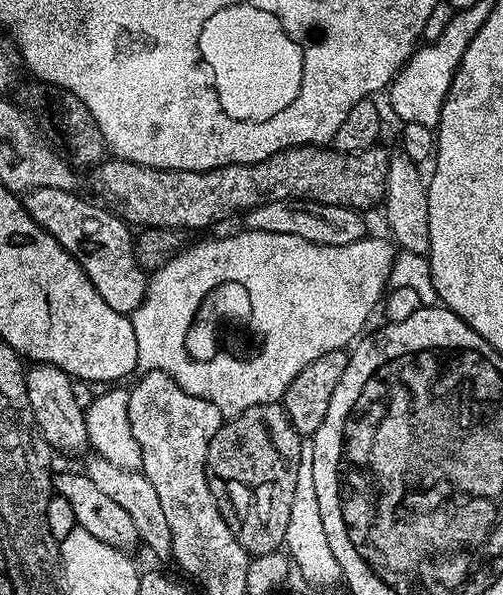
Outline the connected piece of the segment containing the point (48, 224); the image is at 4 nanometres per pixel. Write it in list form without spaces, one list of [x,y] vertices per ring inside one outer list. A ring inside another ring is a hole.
[[[39,187],[24,194],[23,204],[27,215],[31,215],[43,231],[50,233],[77,260],[95,291],[103,295],[107,307],[111,307],[111,311],[132,315],[139,303],[143,303],[147,284],[147,274],[135,259],[134,230],[104,204],[96,205],[77,195],[67,189]]]

